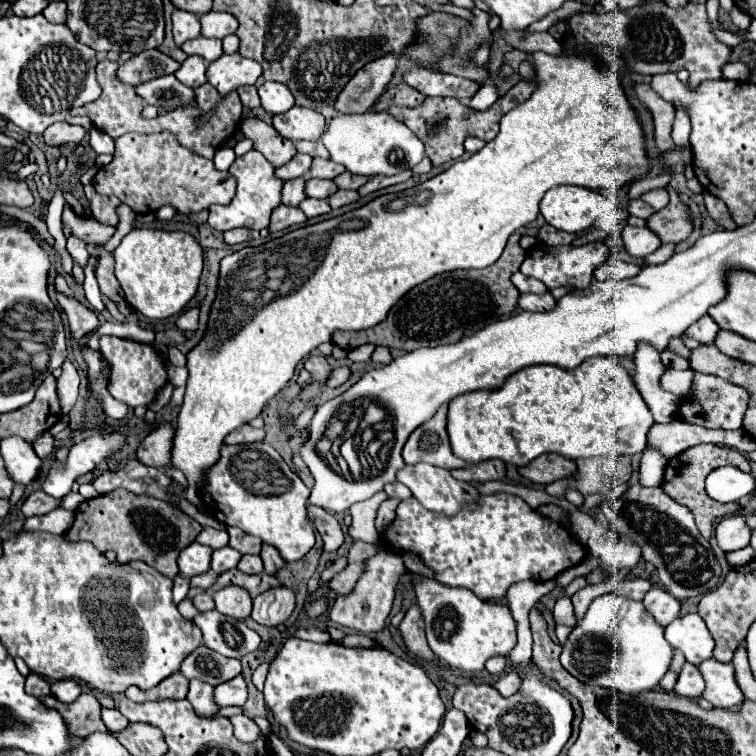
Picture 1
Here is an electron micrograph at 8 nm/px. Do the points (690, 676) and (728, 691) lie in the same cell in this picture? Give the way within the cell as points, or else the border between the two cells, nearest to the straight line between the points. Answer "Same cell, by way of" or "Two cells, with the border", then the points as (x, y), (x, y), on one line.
Two cells, with the border (699, 667), (699, 670), (701, 671), (701, 674), (703, 675), (706, 684), (706, 688), (703, 692), (702, 697)

